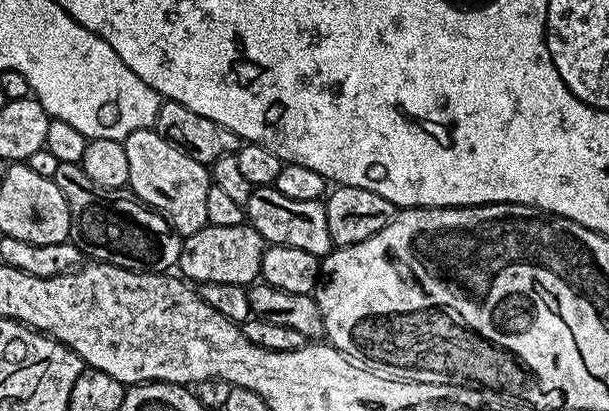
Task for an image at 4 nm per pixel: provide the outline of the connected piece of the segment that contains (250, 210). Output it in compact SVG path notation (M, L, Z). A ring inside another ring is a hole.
M255 187L245 206L245 217L250 225L262 235L264 242L285 247L297 247L309 251L320 259L331 252L333 246L329 235L329 223L325 220L325 204L322 200L304 203L301 199L285 199L274 187Z

